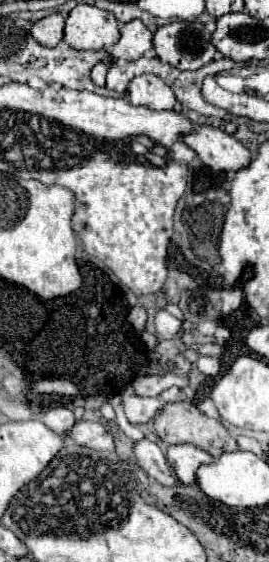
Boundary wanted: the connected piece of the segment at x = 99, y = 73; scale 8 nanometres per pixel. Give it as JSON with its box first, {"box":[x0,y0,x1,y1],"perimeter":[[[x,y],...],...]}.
{"box":[91,62,110,86],"perimeter":[[[99,62],[93,66],[91,70],[91,80],[95,86],[105,86],[105,76],[107,76],[107,70],[110,68],[109,62]]]}

